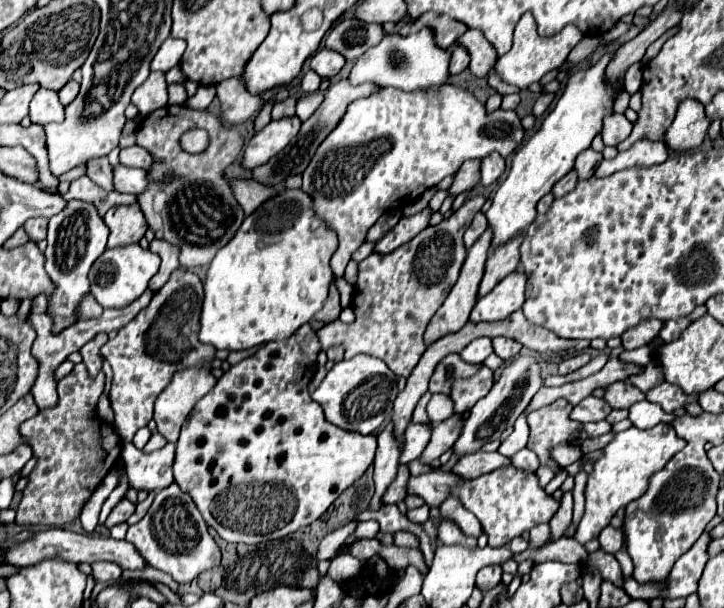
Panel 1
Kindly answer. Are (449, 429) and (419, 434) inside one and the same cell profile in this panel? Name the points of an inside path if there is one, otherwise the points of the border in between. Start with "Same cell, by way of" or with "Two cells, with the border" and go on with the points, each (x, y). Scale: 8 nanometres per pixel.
Two cells, with the border (419, 460), (421, 453), (423, 453), (425, 447), (427, 447), (427, 445), (429, 444), (429, 439), (431, 438), (434, 426)

